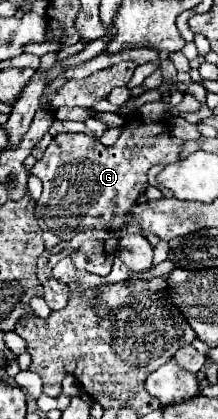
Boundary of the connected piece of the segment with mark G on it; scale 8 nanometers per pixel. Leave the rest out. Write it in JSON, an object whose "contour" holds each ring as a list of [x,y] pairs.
{"contour":[[[127,122],[123,128],[123,134],[113,146],[103,146],[99,140],[93,140],[85,134],[59,134],[51,140],[47,146],[41,162],[37,162],[31,170],[31,174],[39,176],[43,182],[43,194],[37,200],[35,208],[35,218],[39,222],[39,228],[43,230],[43,240],[45,248],[53,248],[59,242],[65,242],[73,238],[77,232],[85,230],[105,230],[105,228],[117,228],[123,220],[125,214],[137,204],[137,198],[141,196],[141,190],[145,194],[147,188],[147,170],[155,164],[169,164],[179,160],[183,140],[175,138],[167,124],[155,122],[155,124],[145,124],[145,122]]]}

